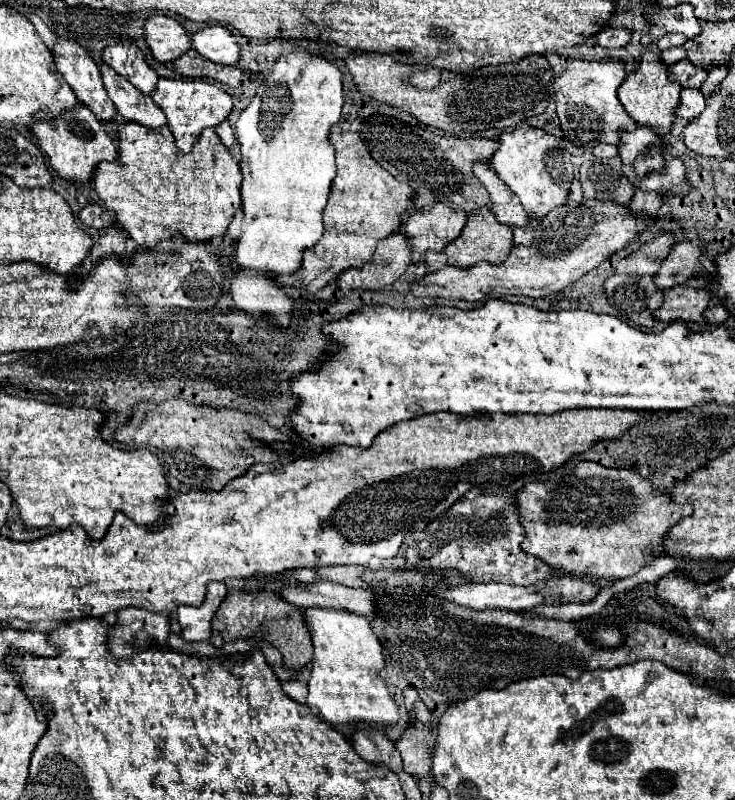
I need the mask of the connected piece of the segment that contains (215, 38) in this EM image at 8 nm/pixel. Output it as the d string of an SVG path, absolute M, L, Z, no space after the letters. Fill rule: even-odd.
M220 24L206 26L204 30L192 36L192 48L208 60L218 64L238 64L240 60L240 44L236 42L234 34Z

